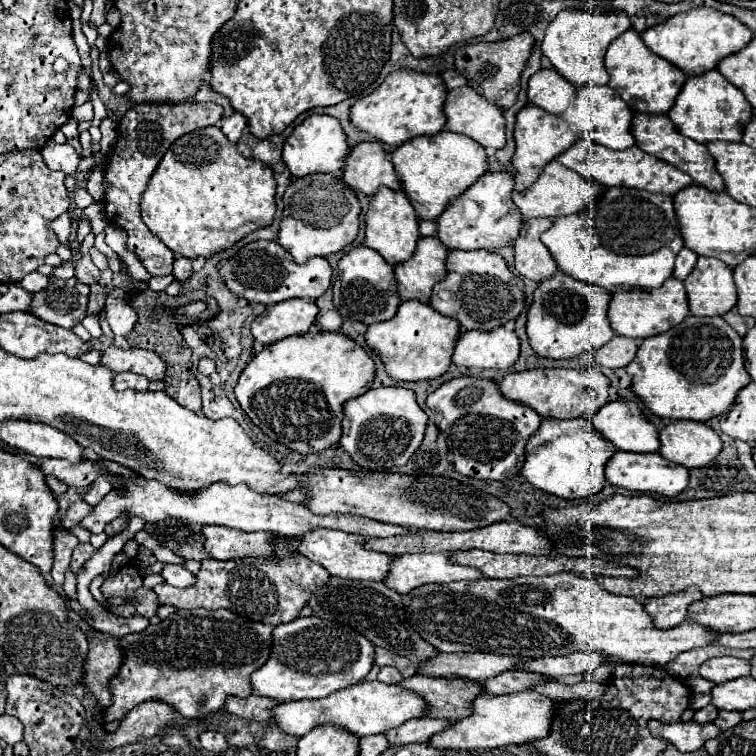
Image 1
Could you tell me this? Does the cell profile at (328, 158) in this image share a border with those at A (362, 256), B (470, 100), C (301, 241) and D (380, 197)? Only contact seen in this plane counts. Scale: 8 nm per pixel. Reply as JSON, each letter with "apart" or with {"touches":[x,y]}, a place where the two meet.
{"A":"apart","B":"apart","C":{"touches":[315,172]},"D":"apart"}

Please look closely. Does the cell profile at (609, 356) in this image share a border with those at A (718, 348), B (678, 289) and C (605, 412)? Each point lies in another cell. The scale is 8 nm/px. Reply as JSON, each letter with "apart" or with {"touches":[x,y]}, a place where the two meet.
{"A":{"touches":[634,357]},"B":{"touches":[628,337]},"C":"apart"}

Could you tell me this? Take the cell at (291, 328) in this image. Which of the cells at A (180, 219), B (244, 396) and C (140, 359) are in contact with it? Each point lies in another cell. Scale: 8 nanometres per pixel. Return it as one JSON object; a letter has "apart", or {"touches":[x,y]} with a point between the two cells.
{"A":"apart","B":{"touches":[286,337]},"C":"apart"}

